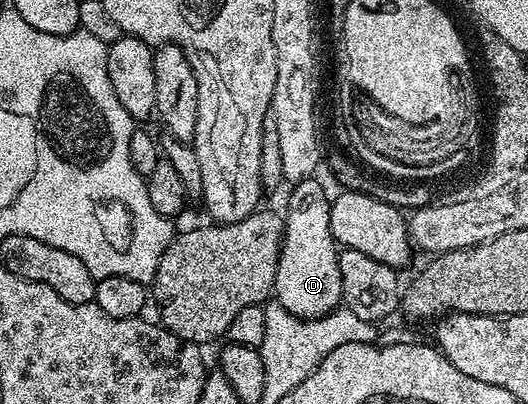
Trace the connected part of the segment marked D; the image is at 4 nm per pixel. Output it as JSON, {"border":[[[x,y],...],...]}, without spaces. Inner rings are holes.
{"border":[[[318,179],[299,181],[293,186],[284,208],[282,250],[278,256],[273,296],[277,304],[297,317],[323,317],[342,305],[339,246],[330,230],[330,203]]]}

